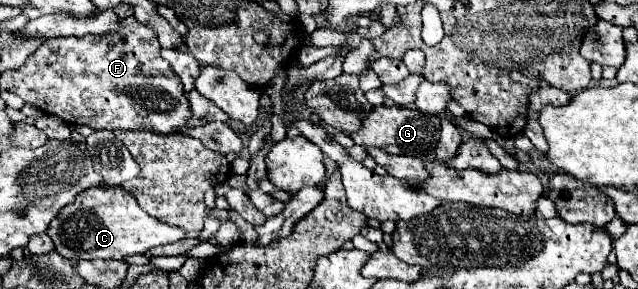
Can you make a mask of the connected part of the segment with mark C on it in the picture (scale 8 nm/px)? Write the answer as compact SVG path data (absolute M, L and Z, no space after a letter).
M91 187L81 191L77 199L61 209L61 215L49 225L47 235L55 243L55 251L65 259L125 259L135 253L145 253L151 247L175 243L185 239L185 231L175 225L167 225L151 215L147 215L135 201L135 197L125 187Z

